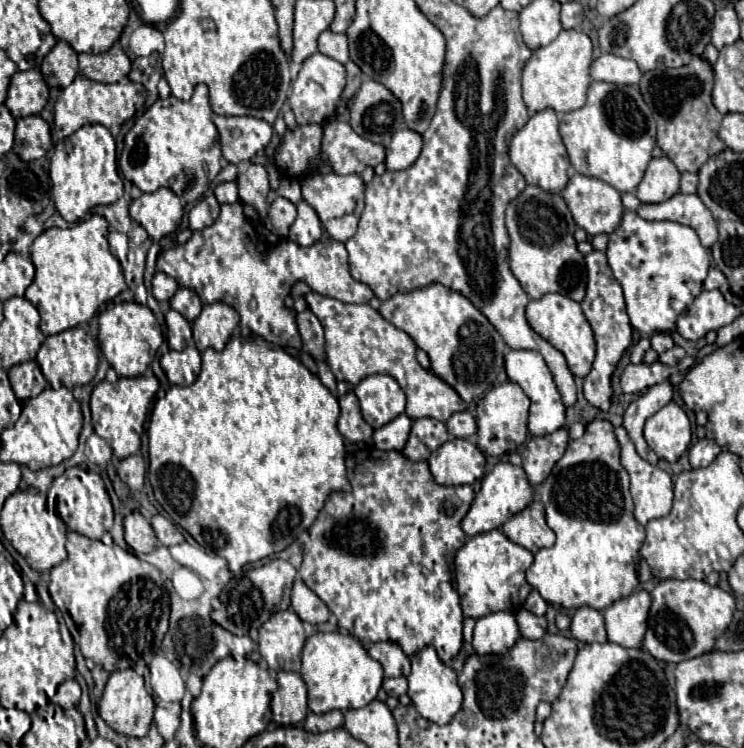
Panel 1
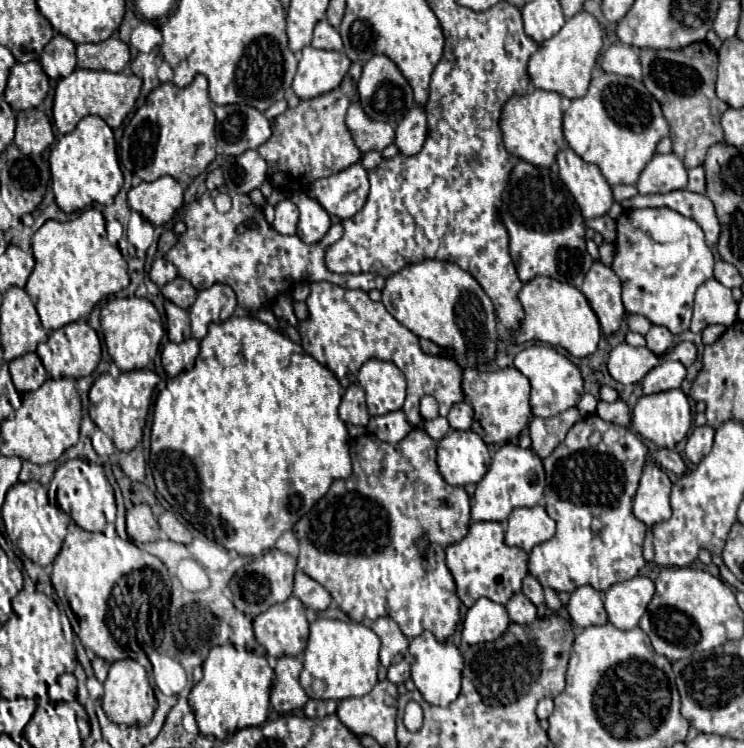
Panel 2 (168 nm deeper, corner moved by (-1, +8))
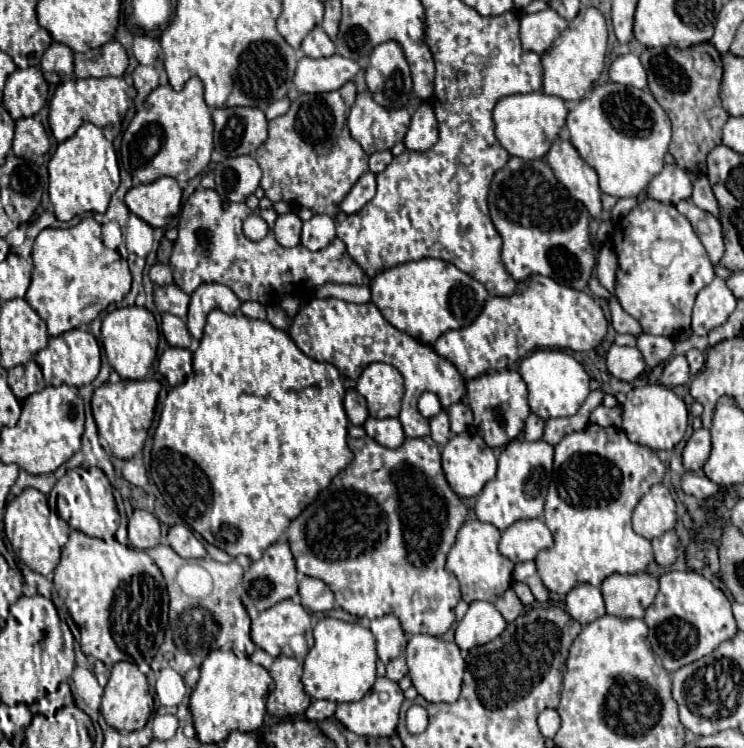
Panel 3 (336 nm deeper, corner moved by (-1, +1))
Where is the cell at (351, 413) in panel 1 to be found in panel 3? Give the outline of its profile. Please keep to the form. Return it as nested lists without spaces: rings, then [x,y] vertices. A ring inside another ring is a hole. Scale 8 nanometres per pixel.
[[[356,389],[346,391],[346,397],[344,397],[344,409],[346,409],[348,421],[350,421],[352,425],[364,425],[364,421],[368,419],[366,401],[364,401],[364,397],[362,397]]]

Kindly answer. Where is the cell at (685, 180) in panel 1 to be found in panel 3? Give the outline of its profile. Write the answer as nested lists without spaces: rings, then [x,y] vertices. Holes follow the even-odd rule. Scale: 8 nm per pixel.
[[[698,175],[694,181],[694,193],[692,193],[692,201],[696,207],[712,213],[712,215],[718,215],[718,201],[710,189],[710,183],[708,183],[708,177],[706,175]]]

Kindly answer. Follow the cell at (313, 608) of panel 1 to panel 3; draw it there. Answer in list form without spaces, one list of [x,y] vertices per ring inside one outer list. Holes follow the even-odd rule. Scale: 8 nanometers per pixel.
[[[304,577],[300,581],[300,603],[304,605],[304,609],[308,611],[330,611],[334,607],[334,593],[330,591],[330,587],[326,583],[322,583],[320,579],[312,579],[312,577]]]

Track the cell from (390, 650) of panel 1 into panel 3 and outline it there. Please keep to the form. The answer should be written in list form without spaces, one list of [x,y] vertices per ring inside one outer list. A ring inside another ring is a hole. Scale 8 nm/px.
[[[384,615],[380,619],[374,619],[370,625],[370,631],[376,637],[376,651],[382,663],[392,661],[406,651],[408,635],[402,631],[400,621],[396,617]]]

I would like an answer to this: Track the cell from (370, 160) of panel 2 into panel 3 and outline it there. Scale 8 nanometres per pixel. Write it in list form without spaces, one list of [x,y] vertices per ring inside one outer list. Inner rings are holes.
[[[380,151],[380,153],[372,153],[370,155],[370,171],[372,173],[380,173],[384,171],[384,167],[392,161],[392,153],[390,151]]]

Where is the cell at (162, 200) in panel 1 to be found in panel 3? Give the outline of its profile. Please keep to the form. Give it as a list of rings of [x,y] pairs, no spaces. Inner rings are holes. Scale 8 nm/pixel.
[[[160,177],[152,185],[138,185],[126,193],[128,209],[156,229],[164,229],[180,211],[182,189],[176,179]]]

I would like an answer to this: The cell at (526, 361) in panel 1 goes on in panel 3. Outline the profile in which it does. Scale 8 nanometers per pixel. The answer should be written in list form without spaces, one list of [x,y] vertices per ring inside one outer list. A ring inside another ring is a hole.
[[[540,349],[530,353],[520,363],[520,375],[528,385],[528,405],[534,415],[542,419],[574,415],[590,393],[590,377],[584,367],[566,351]]]

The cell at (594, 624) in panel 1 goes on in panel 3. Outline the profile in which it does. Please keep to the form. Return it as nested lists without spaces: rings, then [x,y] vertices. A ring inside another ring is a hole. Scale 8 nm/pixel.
[[[578,585],[566,595],[566,611],[580,625],[588,625],[606,615],[604,599],[598,587]]]

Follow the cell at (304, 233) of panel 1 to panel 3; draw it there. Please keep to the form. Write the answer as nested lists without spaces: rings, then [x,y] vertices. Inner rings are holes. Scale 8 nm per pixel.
[[[316,213],[302,227],[302,245],[310,251],[324,249],[336,237],[336,223],[326,213]]]

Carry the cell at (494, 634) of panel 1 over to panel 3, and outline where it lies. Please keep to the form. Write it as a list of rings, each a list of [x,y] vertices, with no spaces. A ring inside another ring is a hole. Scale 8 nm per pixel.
[[[474,601],[470,603],[464,619],[456,627],[456,645],[463,653],[472,647],[486,645],[500,637],[506,629],[506,621],[502,613],[488,601]]]

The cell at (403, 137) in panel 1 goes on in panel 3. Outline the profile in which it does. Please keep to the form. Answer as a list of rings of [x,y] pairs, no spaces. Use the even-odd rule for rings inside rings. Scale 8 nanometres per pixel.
[[[424,101],[412,115],[412,121],[404,137],[404,145],[408,151],[426,151],[436,143],[436,137],[436,117],[432,113],[432,105]]]

